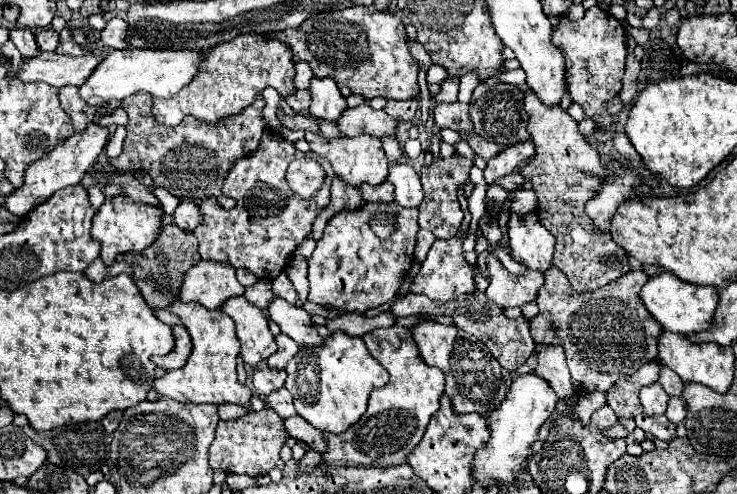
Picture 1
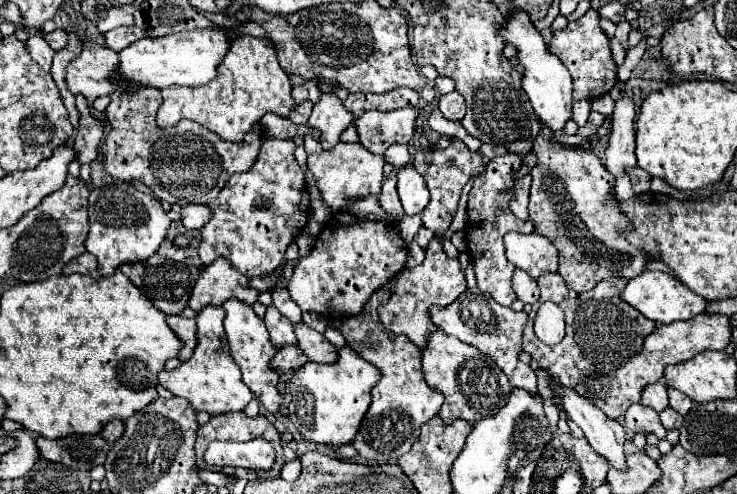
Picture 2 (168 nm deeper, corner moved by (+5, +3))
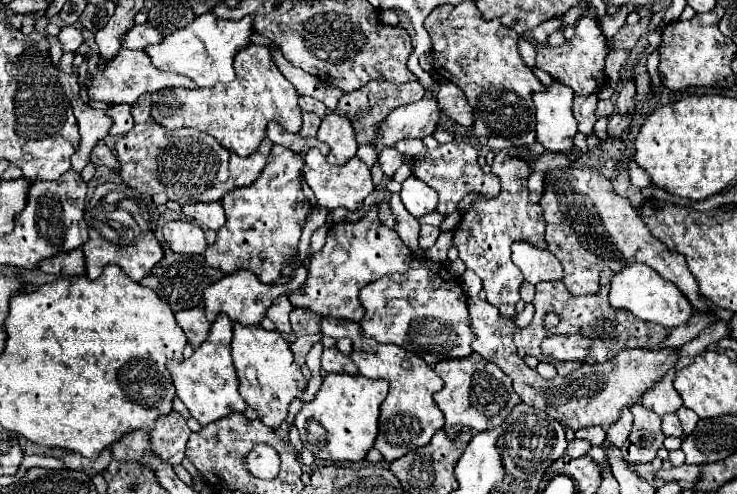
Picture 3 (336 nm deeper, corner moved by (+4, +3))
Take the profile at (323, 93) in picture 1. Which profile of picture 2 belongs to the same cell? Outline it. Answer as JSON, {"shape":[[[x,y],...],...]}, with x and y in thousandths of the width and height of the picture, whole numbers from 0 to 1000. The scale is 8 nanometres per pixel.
{"shape":[[[436,190],[436,202],[425,215],[425,231],[419,239],[419,255],[436,263],[436,296],[441,304],[460,291],[463,267],[479,247],[479,231],[465,215],[465,206],[449,190]]]}

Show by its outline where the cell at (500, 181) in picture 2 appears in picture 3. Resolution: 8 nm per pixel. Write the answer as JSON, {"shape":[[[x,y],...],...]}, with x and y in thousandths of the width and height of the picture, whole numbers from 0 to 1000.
{"shape":[[[678,304],[670,316],[668,348],[678,360],[678,393],[673,401],[659,401],[649,393],[638,417],[638,425],[627,437],[624,453],[616,466],[616,498],[621,502],[624,526],[646,551],[659,587],[659,607],[670,615],[684,644],[700,640],[700,611],[706,607],[706,575],[711,567],[708,551],[697,543],[692,526],[692,498],[700,486],[716,486],[730,502],[741,502],[738,490],[738,441],[735,421],[730,413],[719,413],[714,364],[719,356],[719,340],[711,324],[692,316],[689,304]]]}

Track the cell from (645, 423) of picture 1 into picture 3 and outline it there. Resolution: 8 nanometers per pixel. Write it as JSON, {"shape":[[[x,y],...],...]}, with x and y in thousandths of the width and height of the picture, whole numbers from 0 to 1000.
{"shape":[[[860,818],[855,830],[860,838],[860,858],[852,891],[844,903],[844,923],[855,939],[874,939],[887,931],[893,907],[898,903],[898,846],[871,818]]]}

